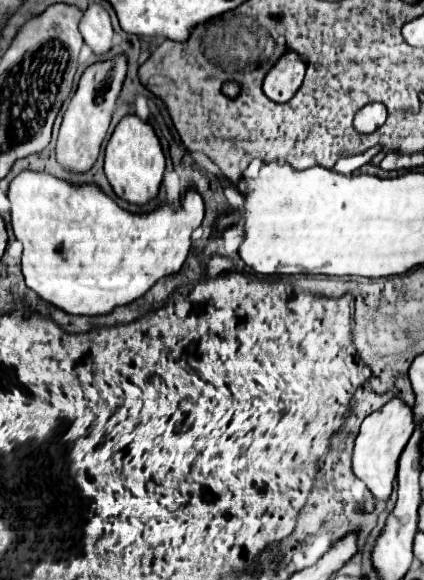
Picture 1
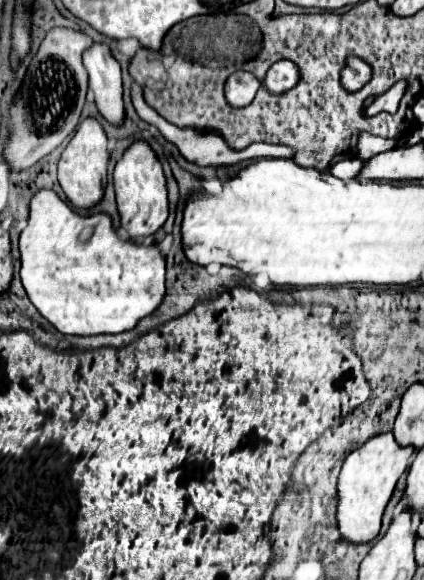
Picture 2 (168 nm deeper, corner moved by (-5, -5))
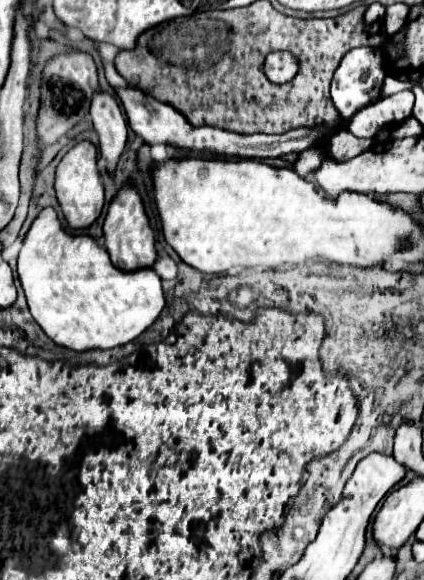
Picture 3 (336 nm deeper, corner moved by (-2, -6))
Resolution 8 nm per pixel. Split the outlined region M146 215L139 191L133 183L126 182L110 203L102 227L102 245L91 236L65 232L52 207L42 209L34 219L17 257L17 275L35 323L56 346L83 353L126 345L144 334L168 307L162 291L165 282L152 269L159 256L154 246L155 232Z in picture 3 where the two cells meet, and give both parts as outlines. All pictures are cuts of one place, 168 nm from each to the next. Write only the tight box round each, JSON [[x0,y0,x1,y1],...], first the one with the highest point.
[[103,183,159,272],[17,208,168,353]]

